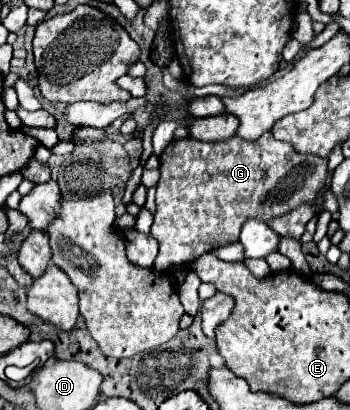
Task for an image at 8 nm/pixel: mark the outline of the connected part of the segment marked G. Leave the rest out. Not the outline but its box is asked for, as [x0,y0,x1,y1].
[150,132,328,272]

